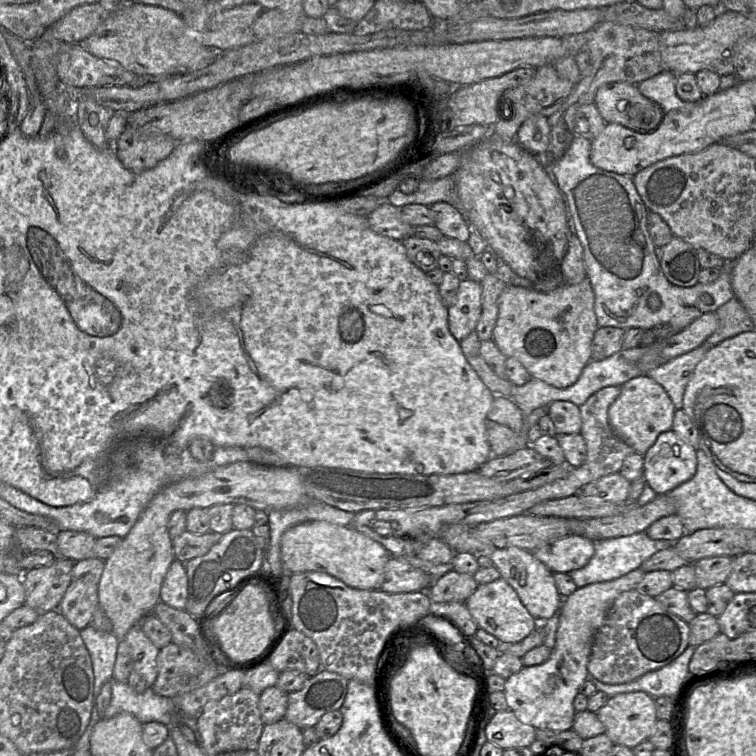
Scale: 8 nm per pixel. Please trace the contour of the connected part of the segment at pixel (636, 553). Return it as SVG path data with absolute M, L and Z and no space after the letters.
M638 532L630 536L601 540L595 543L595 553L589 563L577 570L569 572L578 588L586 585L611 581L638 569L642 563L655 553L674 546L676 542L653 540L646 532Z

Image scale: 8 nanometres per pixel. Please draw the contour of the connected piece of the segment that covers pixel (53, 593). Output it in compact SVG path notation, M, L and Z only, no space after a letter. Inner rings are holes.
M63 558L48 566L40 566L22 572L25 604L38 613L57 609L68 586L72 582L74 561Z

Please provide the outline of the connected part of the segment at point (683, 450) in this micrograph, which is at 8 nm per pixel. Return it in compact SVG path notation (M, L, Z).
M672 430L661 433L643 458L645 482L658 495L689 481L697 471L695 449Z

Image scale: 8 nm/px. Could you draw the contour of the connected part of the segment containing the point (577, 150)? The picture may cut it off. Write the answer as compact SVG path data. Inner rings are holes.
M575 135L569 149L564 154L564 156L561 159L559 159L557 162L553 163L551 166L546 166L545 171L555 181L557 187L565 197L567 207L568 207L568 212L572 216L574 221L575 233L581 245L583 246L583 250L584 250L583 260L587 272L587 277L589 278L594 291L594 296L595 296L594 309L595 309L595 314L596 314L599 327L613 326L622 329L638 327L643 330L649 330L649 329L653 329L657 325L669 324L675 332L679 332L683 330L685 327L687 327L689 324L691 324L695 319L701 317L703 314L707 312L714 312L718 307L720 307L721 305L723 305L724 303L726 303L727 301L735 297L731 286L731 266L734 261L727 261L727 262L725 261L724 265L720 267L721 273L719 277L711 283L702 284L700 282L697 282L697 284L691 287L682 287L670 283L666 278L666 276L664 275L662 268L660 266L659 251L657 247L654 245L654 242L650 237L648 226L647 226L647 217L649 211L634 185L633 176L617 174L614 172L609 172L595 167L590 161L590 154L591 154L591 141L579 135ZM652 293L658 294L661 299L661 306L658 310L651 310L648 306L647 300L649 295ZM704 294L708 294L712 297L711 303L706 304L700 299L700 297Z

